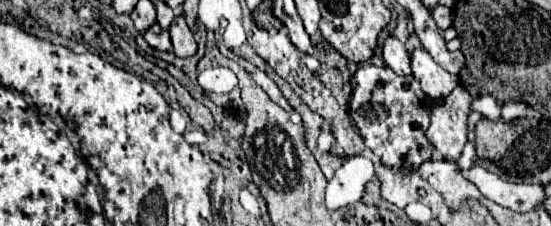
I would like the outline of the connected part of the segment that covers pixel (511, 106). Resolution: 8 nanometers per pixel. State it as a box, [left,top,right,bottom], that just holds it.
[502,101,528,121]

